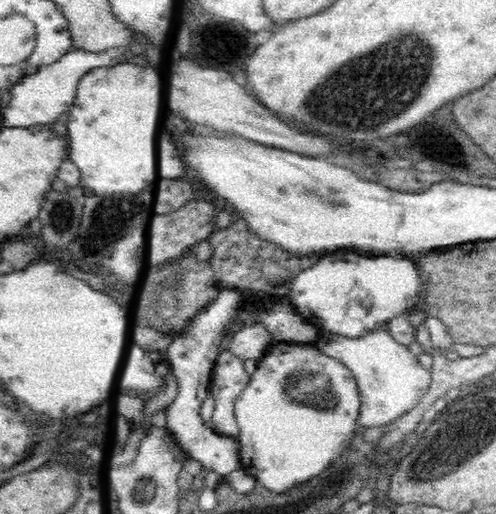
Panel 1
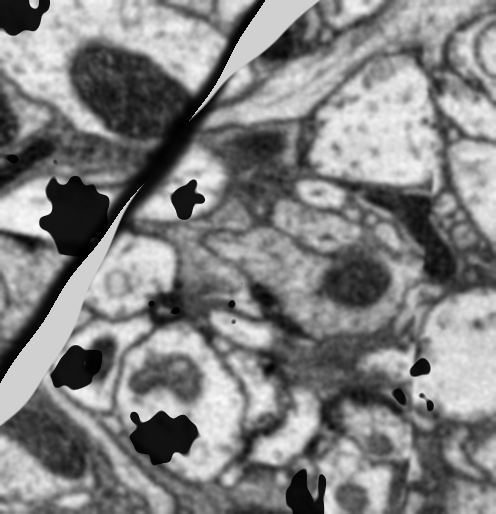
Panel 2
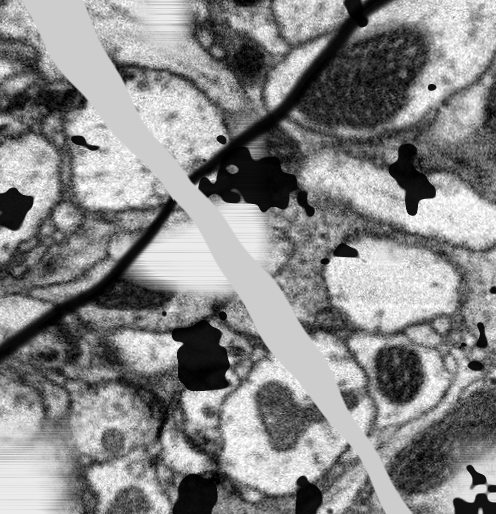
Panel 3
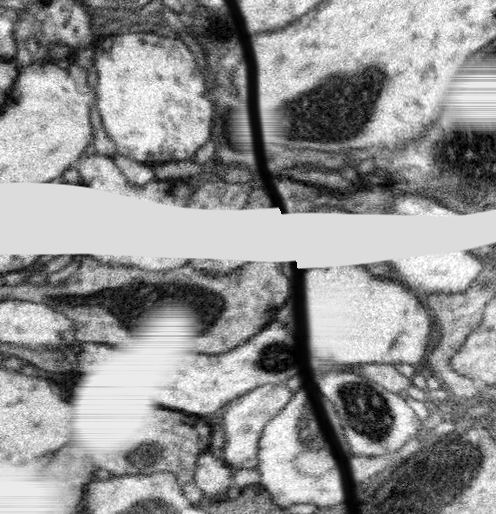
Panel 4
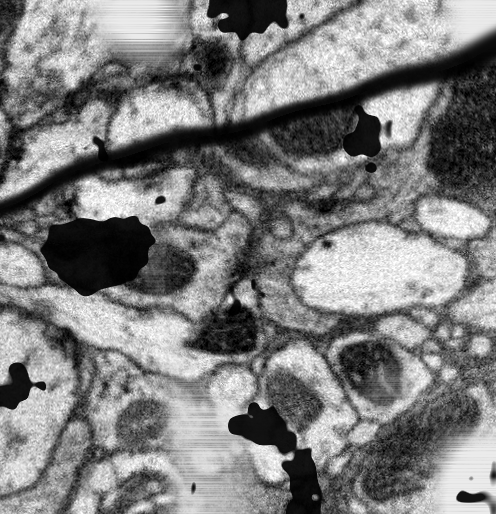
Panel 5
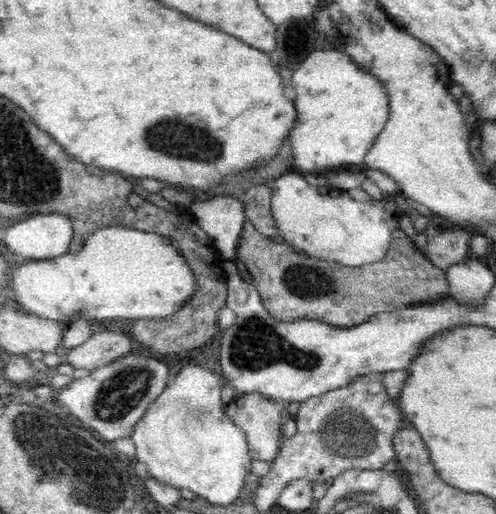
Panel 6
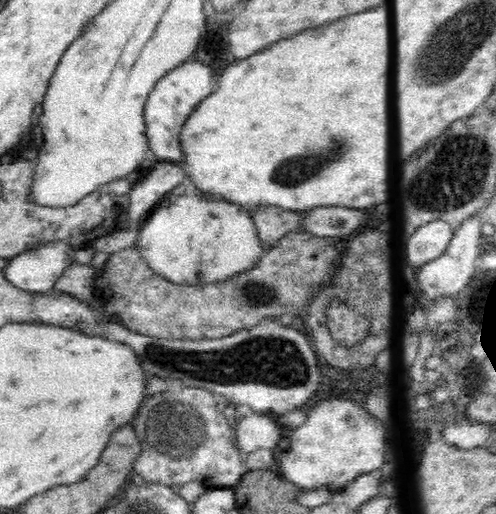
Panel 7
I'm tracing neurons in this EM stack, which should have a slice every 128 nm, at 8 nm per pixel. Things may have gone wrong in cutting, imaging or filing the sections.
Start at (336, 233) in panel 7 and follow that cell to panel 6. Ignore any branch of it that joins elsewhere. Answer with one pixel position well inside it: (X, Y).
(221, 218)

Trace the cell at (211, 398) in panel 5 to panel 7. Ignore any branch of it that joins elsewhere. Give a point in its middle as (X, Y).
(256, 432)

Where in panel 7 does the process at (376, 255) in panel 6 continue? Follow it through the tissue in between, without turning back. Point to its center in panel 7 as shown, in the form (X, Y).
(195, 239)

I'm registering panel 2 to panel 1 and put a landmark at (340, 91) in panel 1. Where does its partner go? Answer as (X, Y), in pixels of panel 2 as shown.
(149, 84)

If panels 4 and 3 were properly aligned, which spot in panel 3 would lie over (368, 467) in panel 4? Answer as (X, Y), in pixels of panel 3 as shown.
(391, 434)

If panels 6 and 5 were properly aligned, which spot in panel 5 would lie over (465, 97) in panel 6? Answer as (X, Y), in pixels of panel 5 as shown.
(38, 129)

